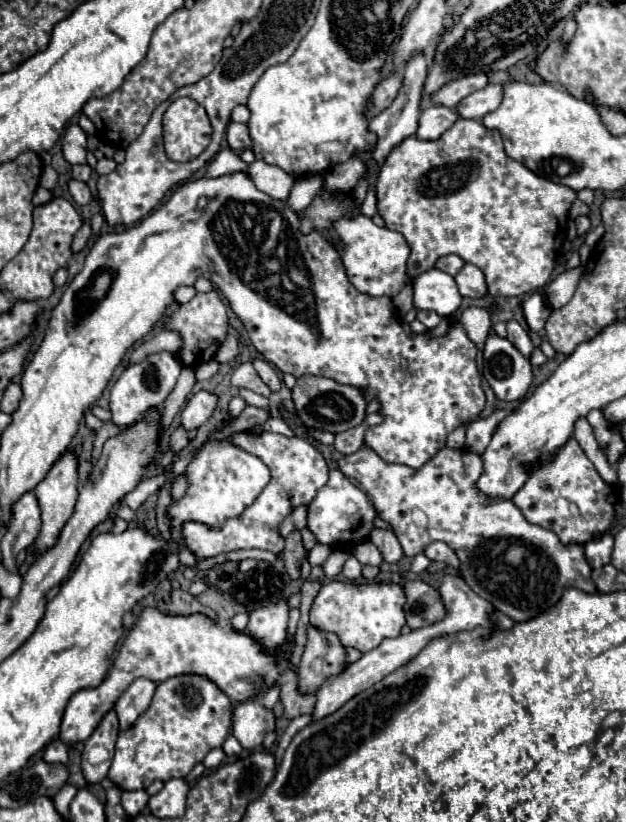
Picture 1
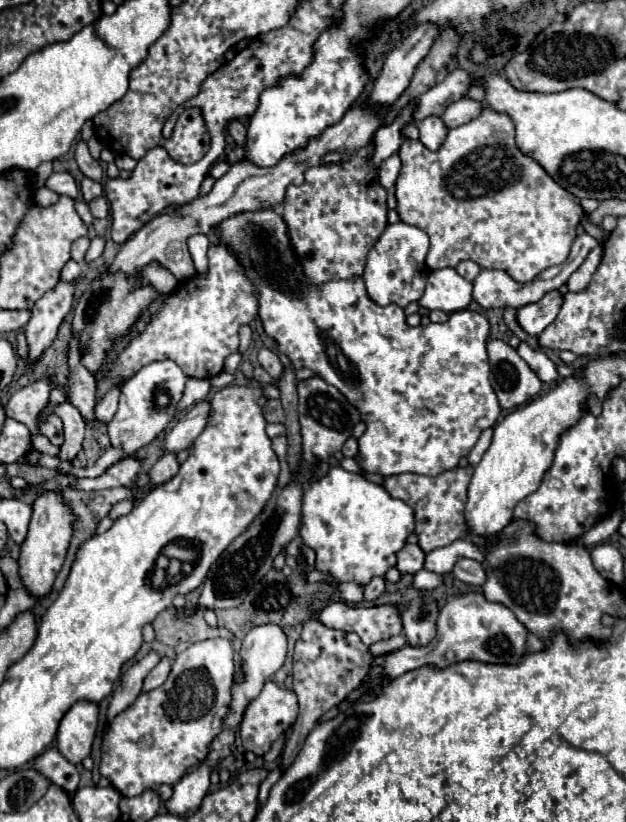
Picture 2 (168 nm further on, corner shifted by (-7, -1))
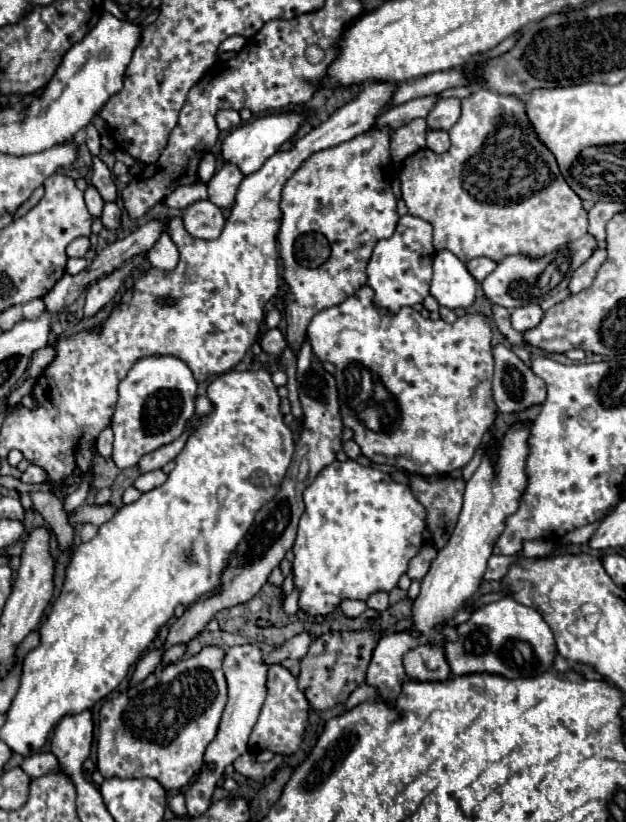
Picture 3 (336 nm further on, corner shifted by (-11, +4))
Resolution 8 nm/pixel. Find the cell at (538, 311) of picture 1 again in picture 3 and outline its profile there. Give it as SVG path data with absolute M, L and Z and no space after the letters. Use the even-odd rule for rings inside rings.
M528 304L512 310L512 328L518 332L526 332L534 328L542 320L542 308L538 304Z

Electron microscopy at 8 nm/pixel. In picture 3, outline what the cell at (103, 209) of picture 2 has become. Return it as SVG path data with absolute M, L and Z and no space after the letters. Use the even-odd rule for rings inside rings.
M114 202L104 204L104 212L102 212L102 224L104 224L104 228L118 230L120 228L120 216L122 216L122 212L120 212L120 208Z

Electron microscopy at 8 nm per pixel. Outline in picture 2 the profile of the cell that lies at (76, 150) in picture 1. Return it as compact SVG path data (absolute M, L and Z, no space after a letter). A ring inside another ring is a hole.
M80 139L80 141L76 143L76 153L74 153L74 157L76 157L76 163L78 163L80 171L82 171L86 177L90 177L90 179L94 179L94 181L100 181L100 179L102 179L102 167L100 167L100 163L98 163L96 159L92 159L86 141Z

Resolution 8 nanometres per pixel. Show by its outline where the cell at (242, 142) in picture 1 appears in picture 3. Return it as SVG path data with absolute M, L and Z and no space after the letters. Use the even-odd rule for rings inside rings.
M220 110L216 114L216 124L220 130L232 130L236 126L240 126L240 114L236 110Z

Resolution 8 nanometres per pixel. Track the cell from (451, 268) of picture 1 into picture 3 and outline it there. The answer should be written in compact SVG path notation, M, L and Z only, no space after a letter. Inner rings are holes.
M474 258L474 260L470 260L466 266L468 266L468 272L470 272L478 282L482 282L482 280L498 266L498 262L490 260L490 258Z

